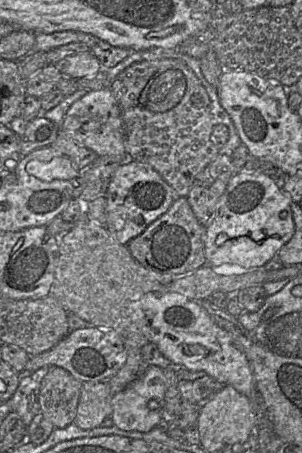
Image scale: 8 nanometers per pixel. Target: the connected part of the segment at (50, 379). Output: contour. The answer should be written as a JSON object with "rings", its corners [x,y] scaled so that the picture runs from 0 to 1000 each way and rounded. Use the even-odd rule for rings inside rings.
{"rings":[[[166,808],[129,863],[132,909],[179,945],[245,934],[272,843],[202,810]]]}

